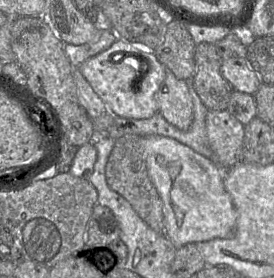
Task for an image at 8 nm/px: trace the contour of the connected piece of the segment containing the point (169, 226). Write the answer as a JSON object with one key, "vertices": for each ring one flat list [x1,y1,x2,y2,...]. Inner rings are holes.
{"vertices":[[164,135,142,137,141,149,163,202,166,236,176,249,189,243,229,238,234,235,239,217,237,203,233,193,226,186,223,167,214,158,208,158,188,144]]}

